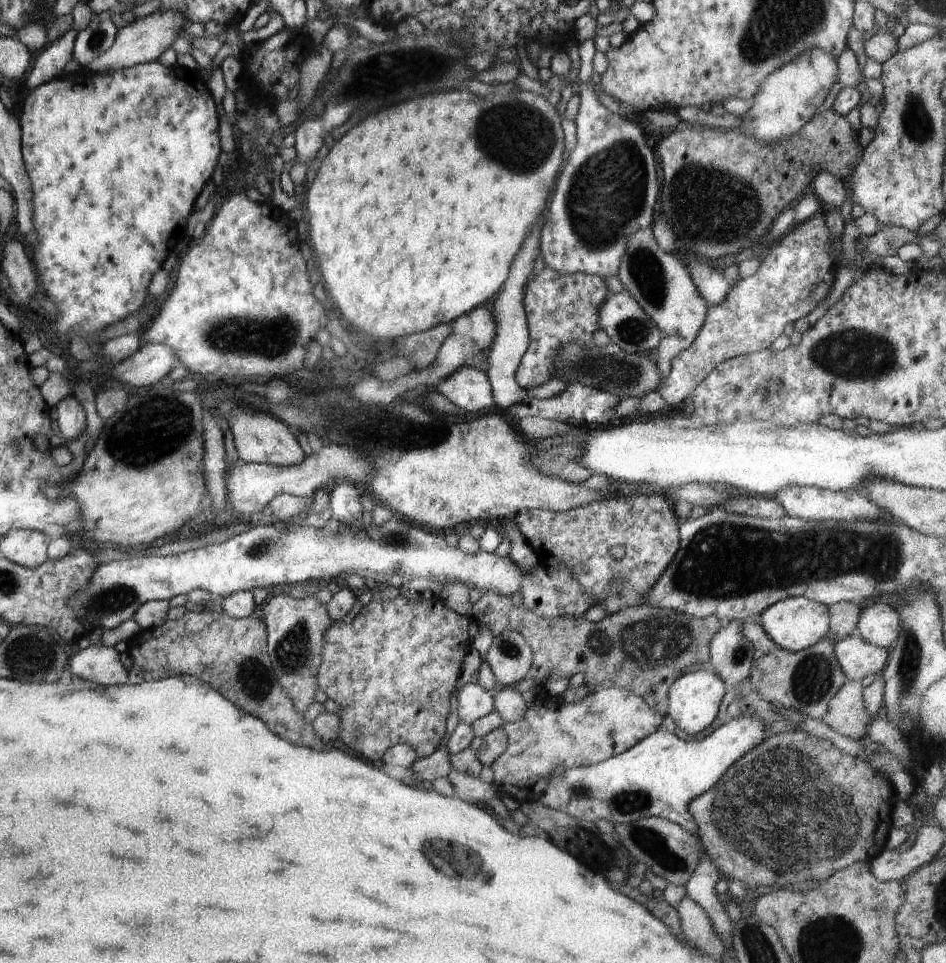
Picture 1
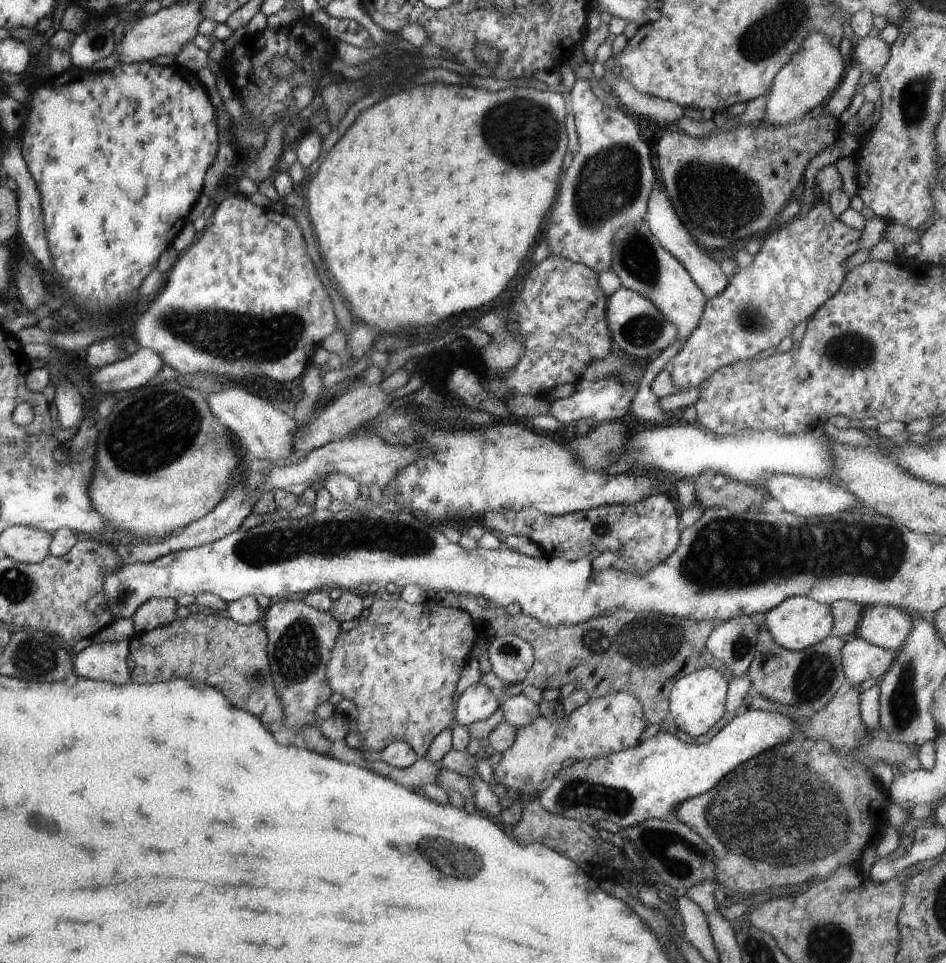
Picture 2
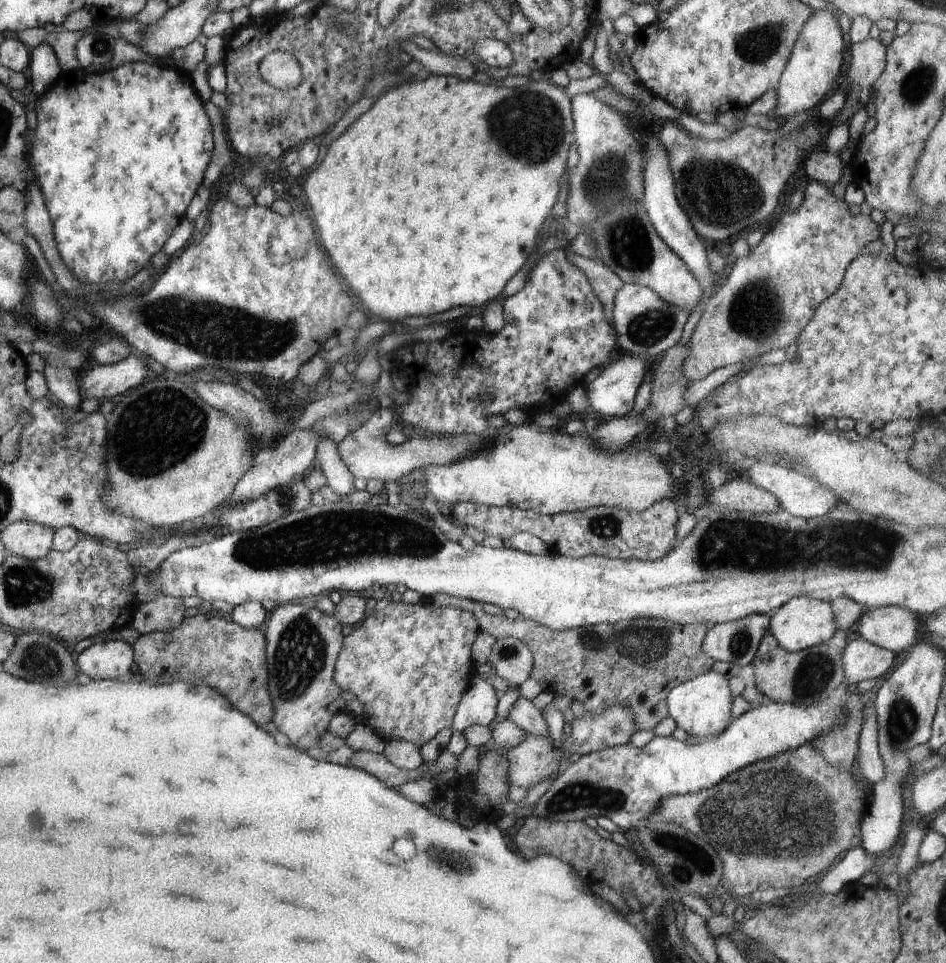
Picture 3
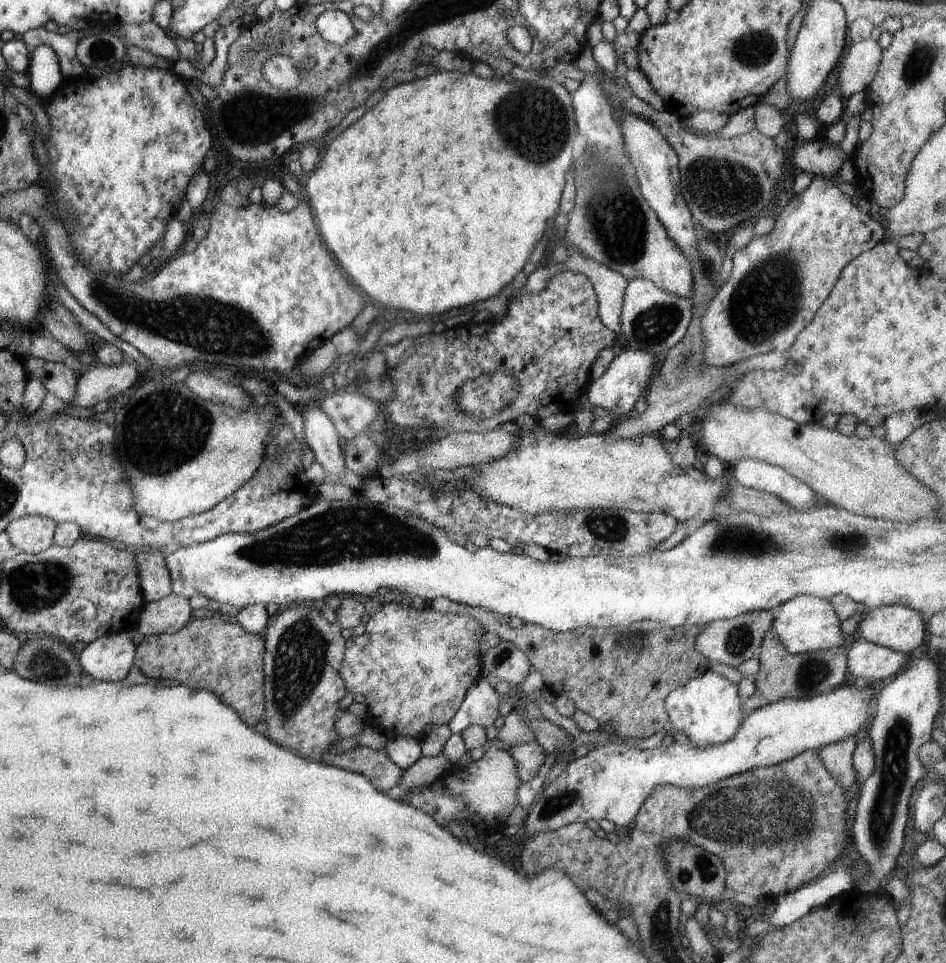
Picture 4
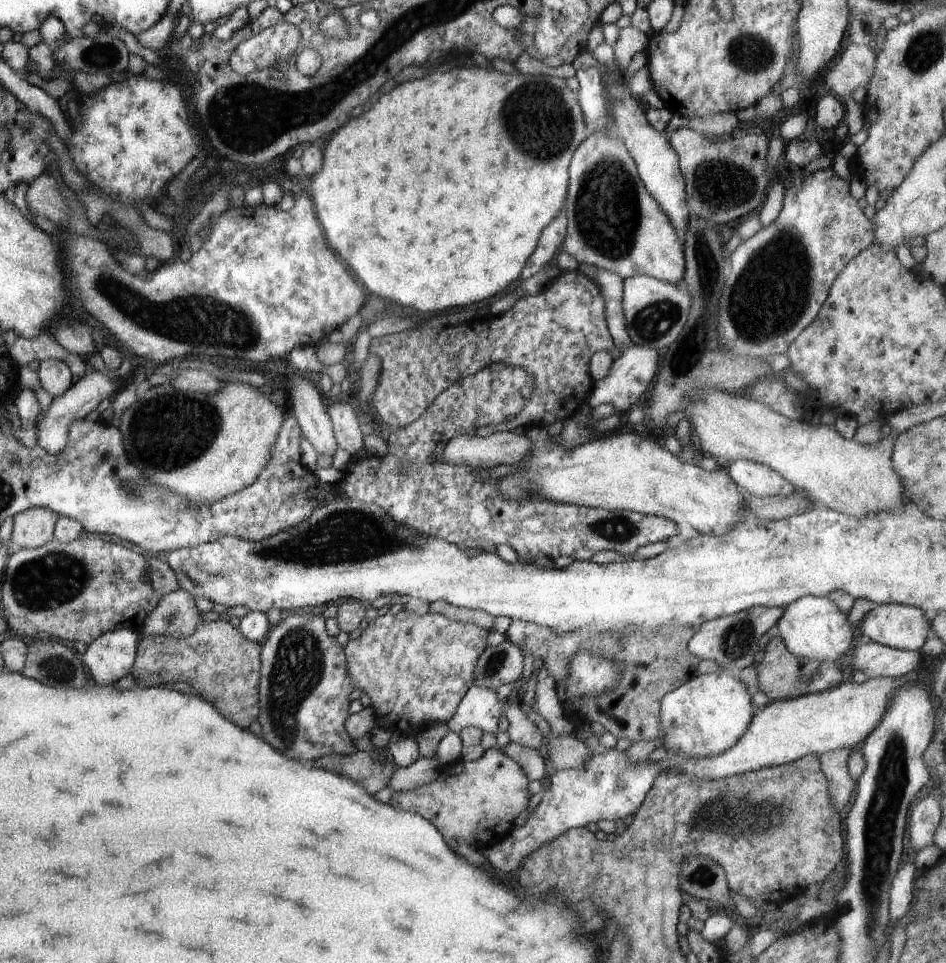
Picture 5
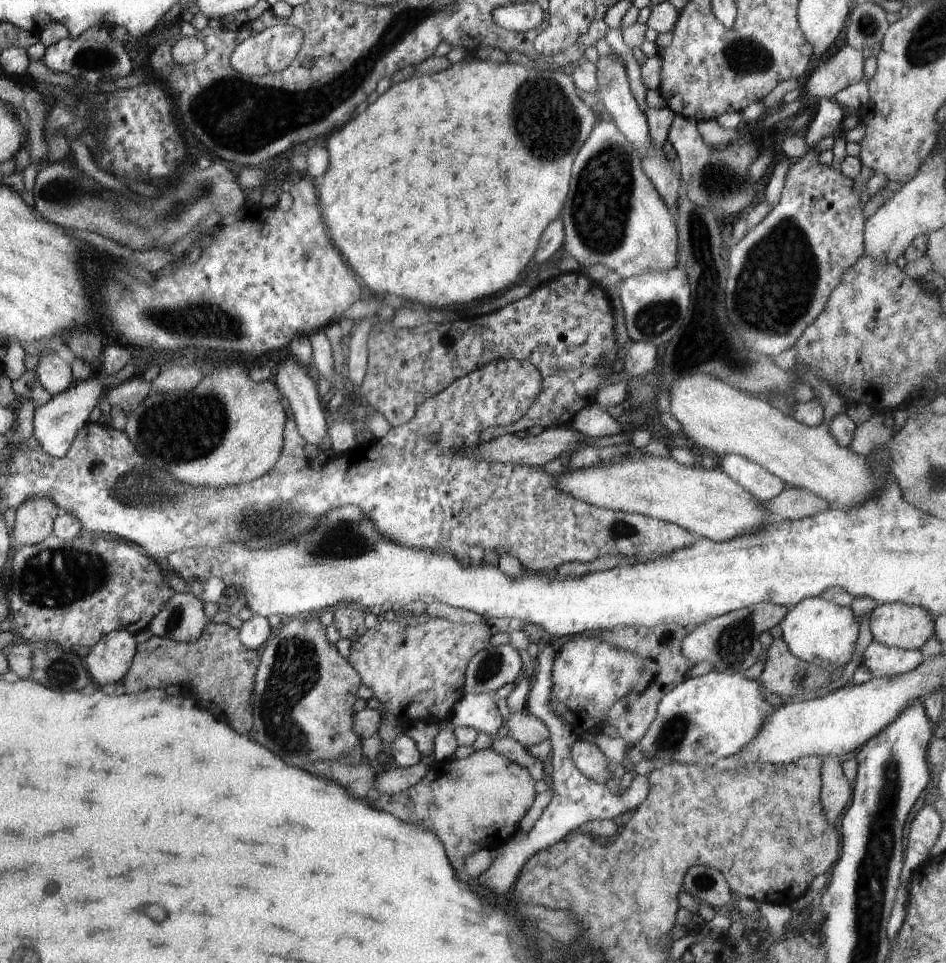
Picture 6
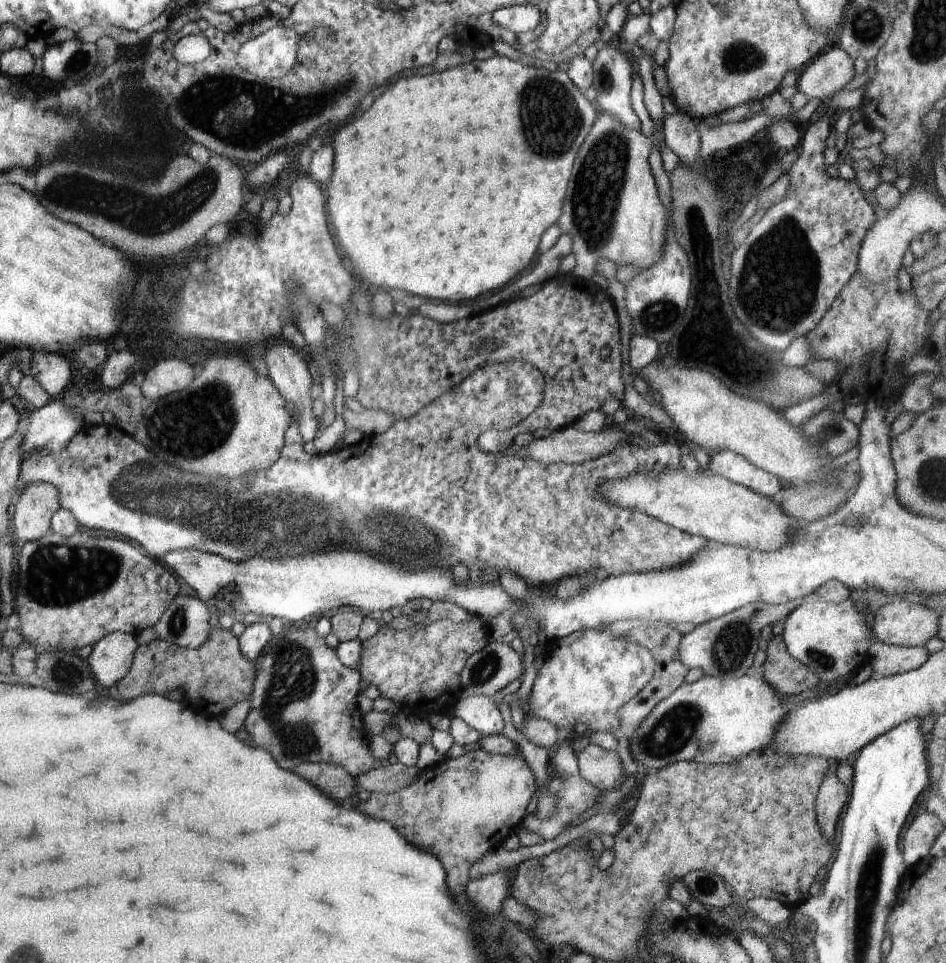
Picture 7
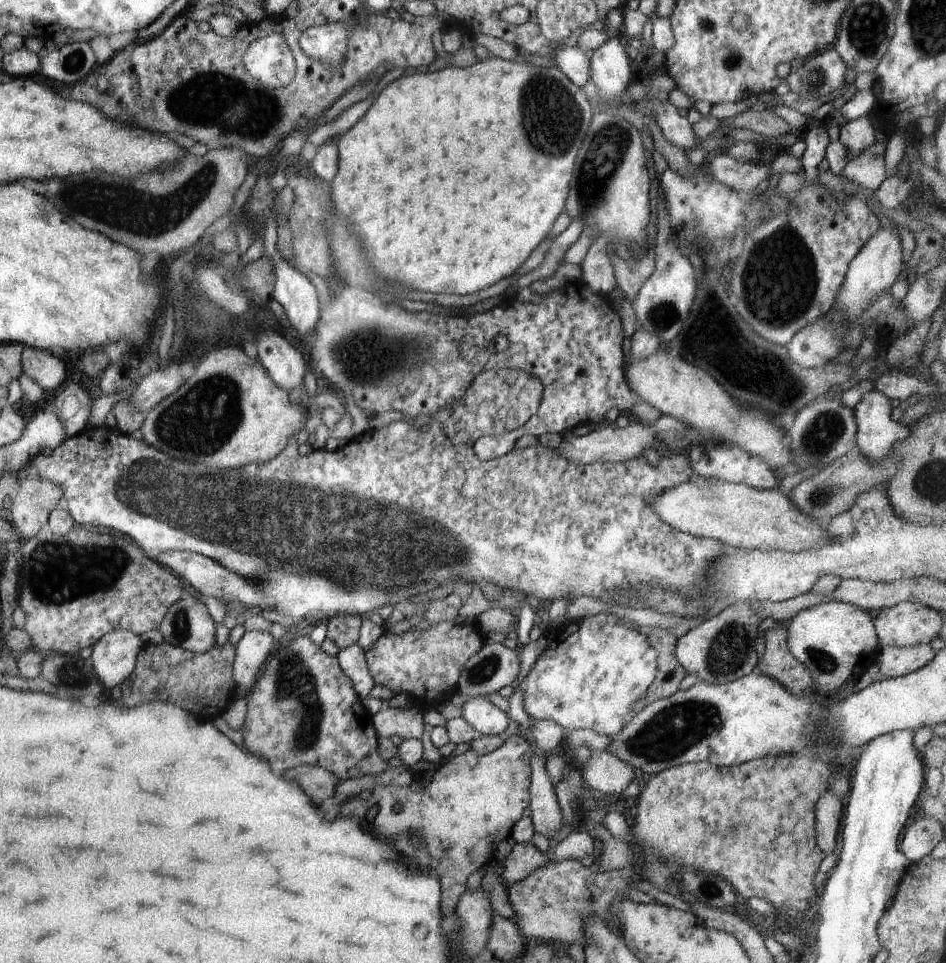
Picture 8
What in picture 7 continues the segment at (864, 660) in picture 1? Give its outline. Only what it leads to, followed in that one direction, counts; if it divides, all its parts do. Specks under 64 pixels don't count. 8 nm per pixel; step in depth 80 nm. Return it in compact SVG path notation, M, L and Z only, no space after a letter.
M873 640L869 646L869 663L876 676L891 677L920 668L928 660L926 647L901 647Z

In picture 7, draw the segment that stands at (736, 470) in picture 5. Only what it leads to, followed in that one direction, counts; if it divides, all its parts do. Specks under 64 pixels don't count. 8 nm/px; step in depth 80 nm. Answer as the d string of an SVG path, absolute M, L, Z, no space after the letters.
M719 450L709 460L708 468L715 475L723 476L748 490L773 498L780 490L780 479L754 466L747 458L731 450Z

